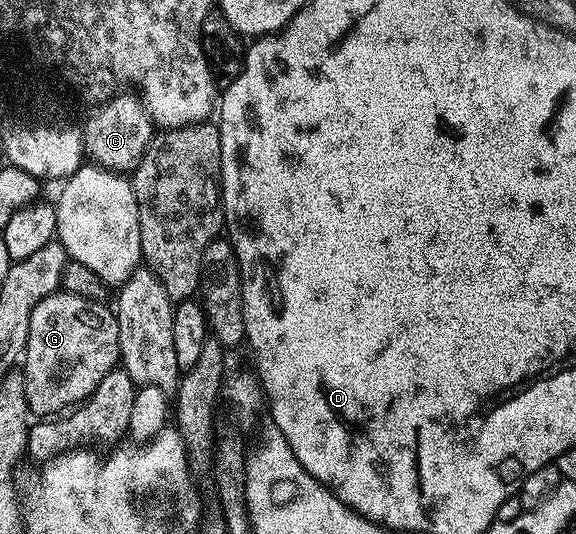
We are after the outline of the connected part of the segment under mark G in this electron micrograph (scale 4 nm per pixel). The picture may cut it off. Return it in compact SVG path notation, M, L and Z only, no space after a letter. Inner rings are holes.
M60 290L52 296L46 296L33 310L29 318L27 350L21 360L25 373L25 394L27 406L32 413L39 416L51 416L54 412L66 413L83 403L97 390L101 378L109 374L120 363L118 318L116 313L106 308L99 300L90 300L79 292Z

